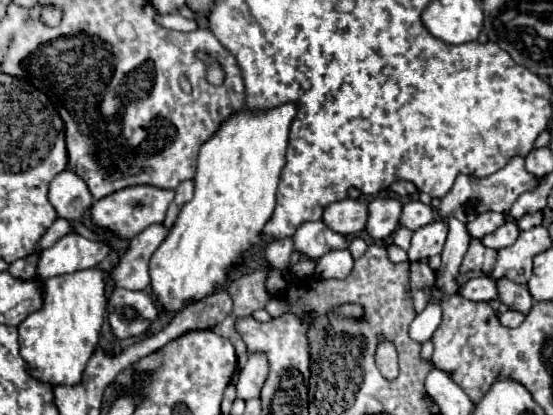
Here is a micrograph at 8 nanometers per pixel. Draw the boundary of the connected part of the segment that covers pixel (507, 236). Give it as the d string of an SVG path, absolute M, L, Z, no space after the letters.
M506 220L498 230L494 230L490 236L484 236L482 238L482 244L486 244L488 248L494 248L494 250L500 250L504 246L512 246L518 238L520 230L516 226L514 220Z

